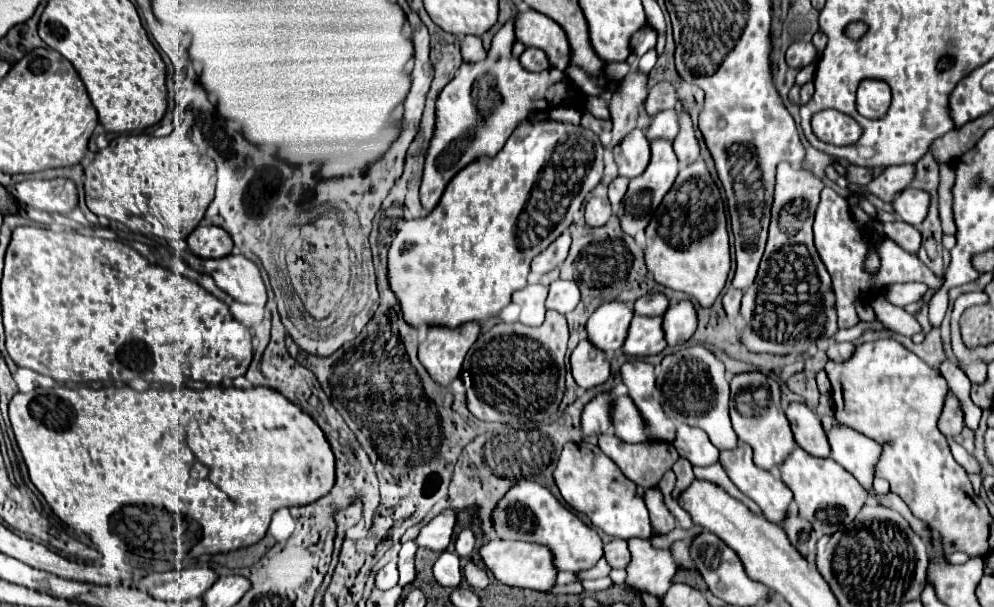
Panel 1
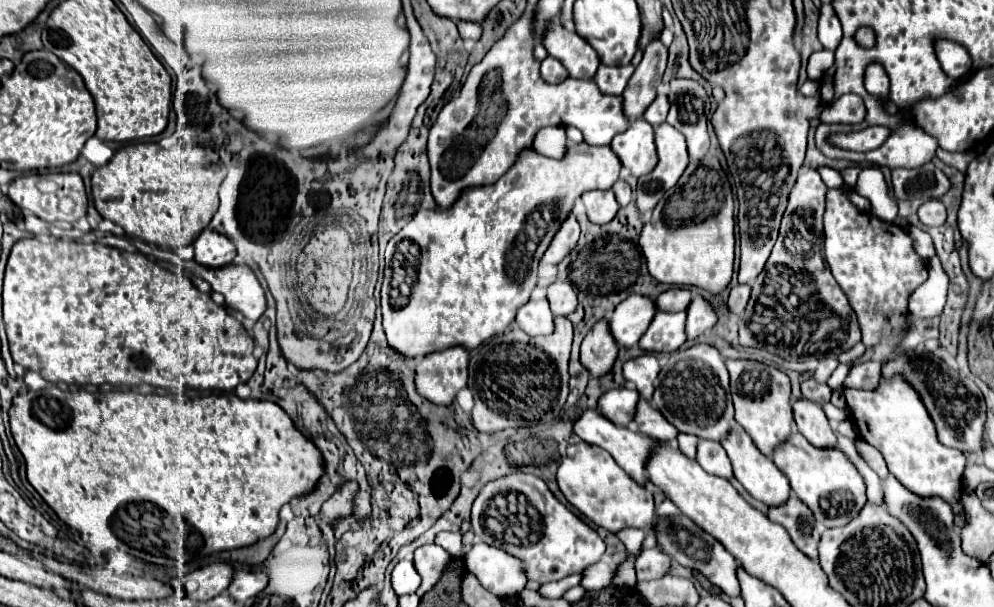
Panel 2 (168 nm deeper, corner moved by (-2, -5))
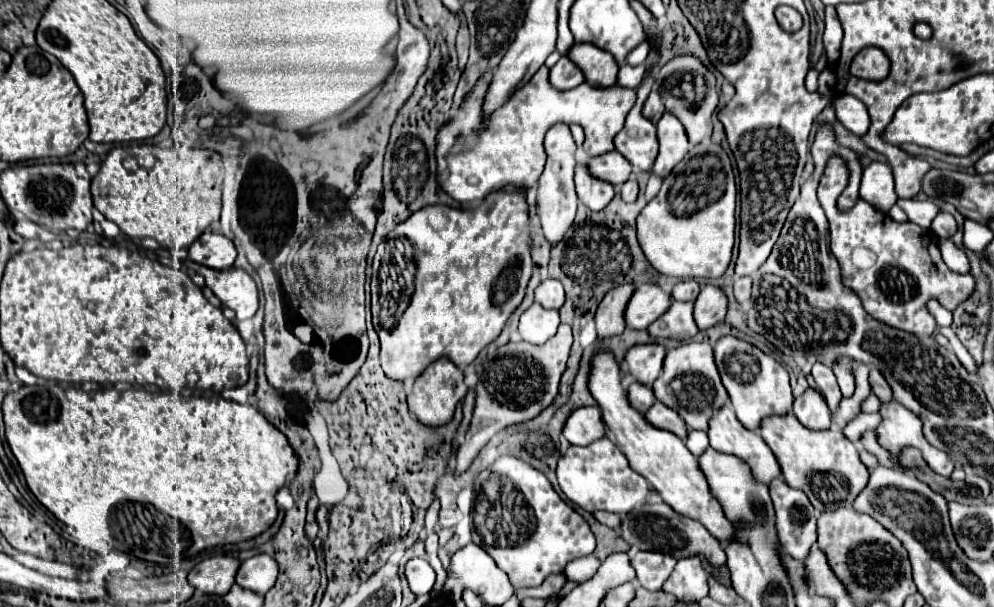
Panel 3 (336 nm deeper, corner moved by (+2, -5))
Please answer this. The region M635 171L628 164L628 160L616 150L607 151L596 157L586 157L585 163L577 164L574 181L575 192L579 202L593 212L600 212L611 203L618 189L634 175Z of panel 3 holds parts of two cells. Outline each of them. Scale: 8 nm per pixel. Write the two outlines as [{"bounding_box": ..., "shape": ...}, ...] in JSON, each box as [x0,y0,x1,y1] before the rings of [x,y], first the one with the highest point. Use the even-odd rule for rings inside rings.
[{"bounding_box":[585,150,635,188],"shape":[[[616,150],[607,151],[596,157],[586,157],[585,165],[592,178],[609,183],[616,188],[635,173],[628,160]]]},{"bounding_box":[574,163,618,212],"shape":[[[585,163],[577,164],[574,181],[579,202],[593,212],[606,208],[618,191],[615,186],[592,178]]]}]

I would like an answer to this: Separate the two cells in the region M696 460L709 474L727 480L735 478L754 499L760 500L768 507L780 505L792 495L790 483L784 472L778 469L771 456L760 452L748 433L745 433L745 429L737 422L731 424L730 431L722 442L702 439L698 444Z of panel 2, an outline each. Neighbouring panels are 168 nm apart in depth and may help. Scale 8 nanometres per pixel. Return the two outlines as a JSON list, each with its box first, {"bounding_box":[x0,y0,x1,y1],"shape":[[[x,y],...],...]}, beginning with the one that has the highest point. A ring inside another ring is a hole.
[{"bounding_box":[721,422,792,507],"shape":[[[733,422],[731,424],[730,431],[723,438],[721,445],[732,462],[734,478],[754,499],[760,500],[770,507],[780,505],[792,495],[790,483],[788,478],[784,476],[784,472],[778,469],[771,456],[760,452],[760,449],[756,447],[756,444],[753,443],[751,437],[745,433],[745,429],[741,428],[739,423]]]},{"bounding_box":[696,439,734,480],"shape":[[[702,439],[698,444],[696,460],[709,474],[727,480],[734,478],[732,462],[721,442]]]}]

